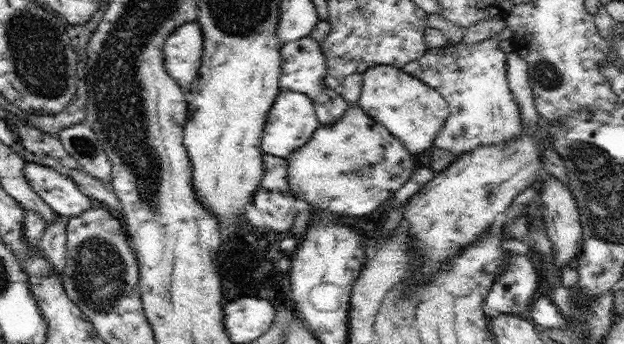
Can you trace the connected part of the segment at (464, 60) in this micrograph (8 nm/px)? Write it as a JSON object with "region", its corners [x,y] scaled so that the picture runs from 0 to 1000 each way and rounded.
{"region":[[[798,99],[758,134],[742,128],[740,119],[737,125],[724,122],[715,134],[683,145],[670,174],[655,180],[644,198],[654,215],[699,259],[715,291],[720,334],[694,419],[696,427],[724,442],[731,465],[737,451],[755,439],[766,422],[798,422],[811,416],[811,410],[824,410],[824,401],[837,387],[838,355],[833,311],[830,311],[830,294],[824,285],[814,244],[813,157],[798,137],[800,122]]]}

